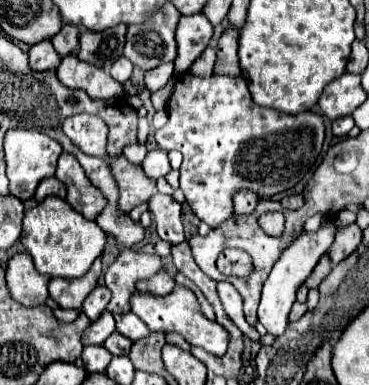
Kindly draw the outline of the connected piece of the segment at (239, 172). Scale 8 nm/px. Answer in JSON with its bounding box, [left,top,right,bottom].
[155,73,325,225]

